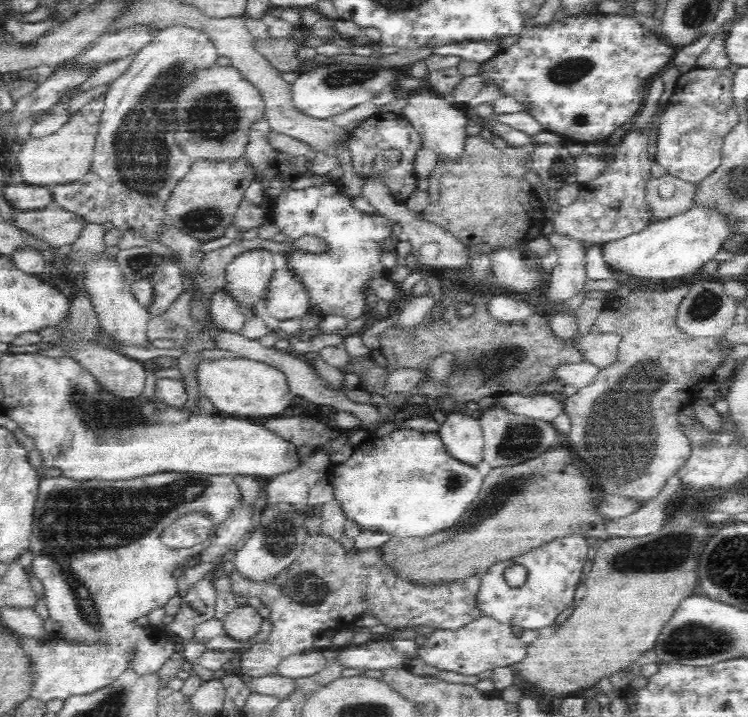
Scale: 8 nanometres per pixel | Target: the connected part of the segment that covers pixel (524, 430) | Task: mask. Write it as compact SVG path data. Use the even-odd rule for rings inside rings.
M495 406L476 414L483 434L483 460L492 468L511 467L547 453L556 442L557 431L551 423L507 413Z

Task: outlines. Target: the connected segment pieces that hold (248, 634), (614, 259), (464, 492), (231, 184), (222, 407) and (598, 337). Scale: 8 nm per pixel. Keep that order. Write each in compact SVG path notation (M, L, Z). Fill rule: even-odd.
M250 605L237 606L222 621L224 632L234 640L250 641L260 631L263 618Z
M691 208L689 212L680 213L664 221L653 221L642 231L630 234L612 242L600 246L602 248L602 260L614 273L614 278L621 274L634 278L646 278L646 280L673 280L696 274L703 264L710 262L720 251L723 241L731 236L731 230L724 224L722 216L716 216L714 212L703 211L703 208Z
M396 428L389 434L369 438L366 443L355 447L346 462L331 463L326 479L334 488L334 500L340 505L344 517L358 524L362 535L424 538L452 526L462 517L479 494L483 477L476 467L467 467L450 458L437 432Z
M245 156L232 160L195 160L182 180L172 188L164 204L167 220L199 242L231 234L240 200L255 177Z
M246 357L200 360L194 368L198 392L214 405L217 414L238 419L253 416L276 416L293 403L292 391L284 373L277 368Z
M592 328L584 336L575 339L572 344L579 351L581 361L592 362L601 369L617 358L620 341L617 334Z

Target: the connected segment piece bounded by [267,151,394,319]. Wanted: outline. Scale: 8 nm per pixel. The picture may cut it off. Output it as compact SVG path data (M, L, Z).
M275 151L273 159L270 161L267 168L267 178L272 179L278 176L283 182L285 190L277 196L271 203L271 210L273 211L273 224L288 237L287 240L296 241L304 236L312 236L320 238L330 245L330 252L324 258L296 258L292 260L285 260L297 267L298 274L305 278L306 286L309 286L310 297L312 297L313 312L317 312L321 316L328 314L342 315L349 319L355 319L367 312L368 306L364 301L364 287L367 286L369 279L376 279L378 277L386 276L388 272L380 264L381 249L379 245L388 236L393 234L393 222L384 216L372 216L368 213L362 213L353 205L353 198L348 196L346 192L340 192L334 184L320 184L320 186L308 186L302 189L288 189L288 184L298 177L300 172L292 169L288 159L282 155L281 152Z

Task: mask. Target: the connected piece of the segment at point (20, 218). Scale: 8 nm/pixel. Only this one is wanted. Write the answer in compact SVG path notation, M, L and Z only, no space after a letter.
M54 204L36 211L13 212L9 216L18 229L32 232L38 239L56 247L73 245L85 226L74 213L60 210Z

